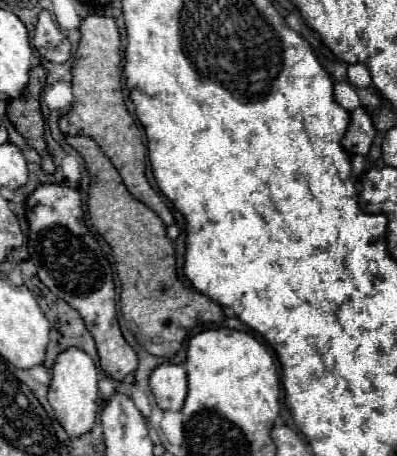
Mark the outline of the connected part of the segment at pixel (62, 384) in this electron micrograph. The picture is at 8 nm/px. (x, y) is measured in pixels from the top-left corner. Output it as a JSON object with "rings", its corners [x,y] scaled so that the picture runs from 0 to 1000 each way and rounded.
{"rings":[[[174,763],[159,776],[149,776],[139,803],[134,803],[134,829],[123,846],[123,886],[139,899],[144,921],[164,939],[164,947],[179,961],[199,961],[234,943],[239,917],[249,904],[249,851],[244,851],[244,803],[239,794],[199,763]]]}

